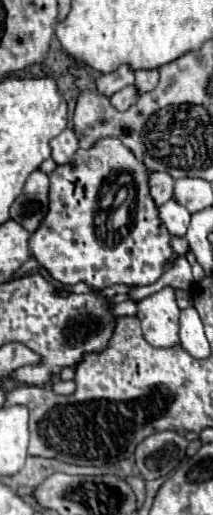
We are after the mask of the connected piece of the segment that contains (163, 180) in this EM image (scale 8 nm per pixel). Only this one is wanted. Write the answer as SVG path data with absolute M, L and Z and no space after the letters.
M150 173L150 193L156 205L162 205L174 197L174 177L170 173Z

